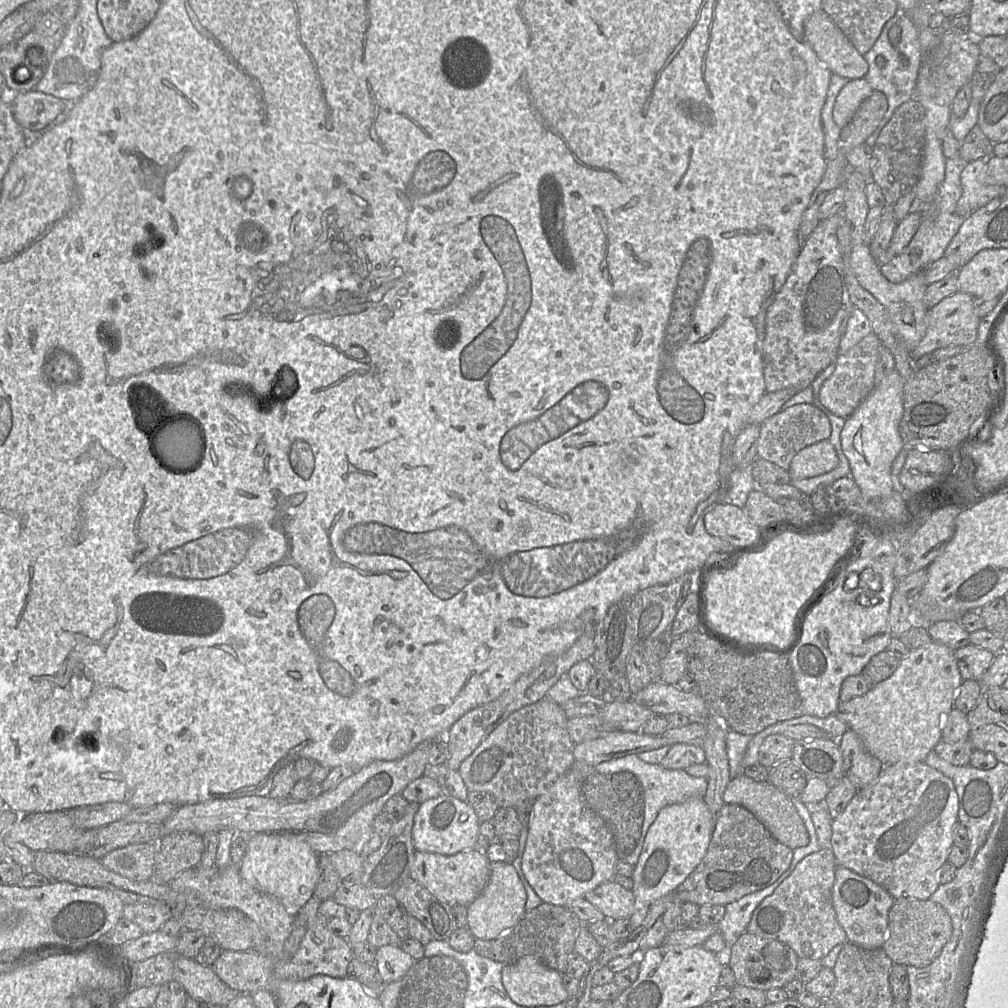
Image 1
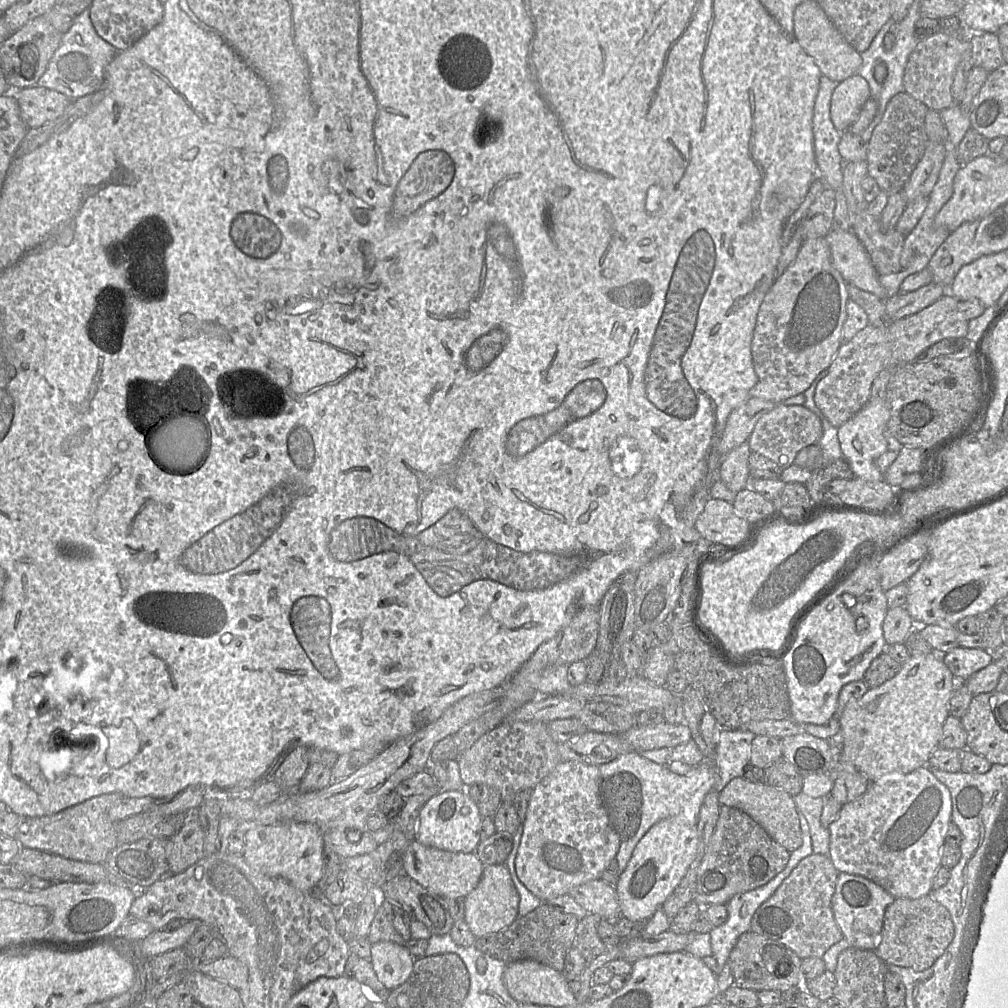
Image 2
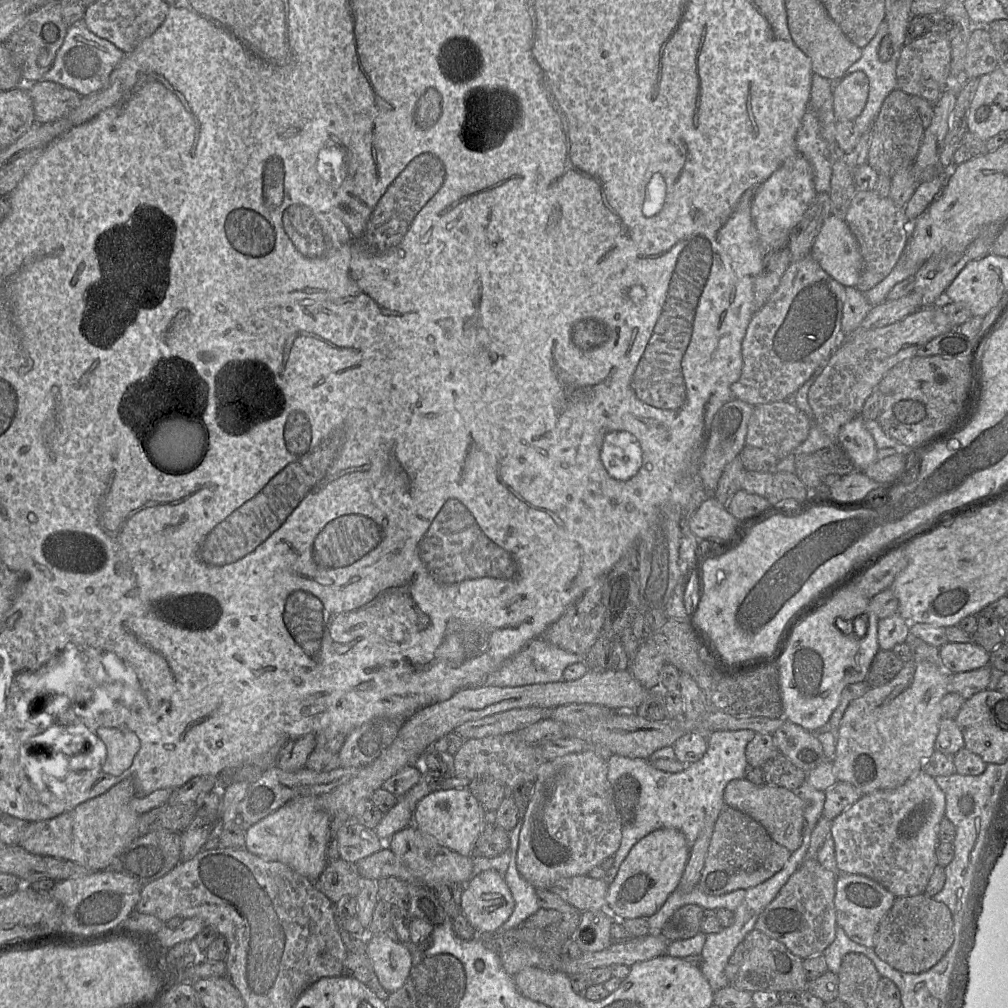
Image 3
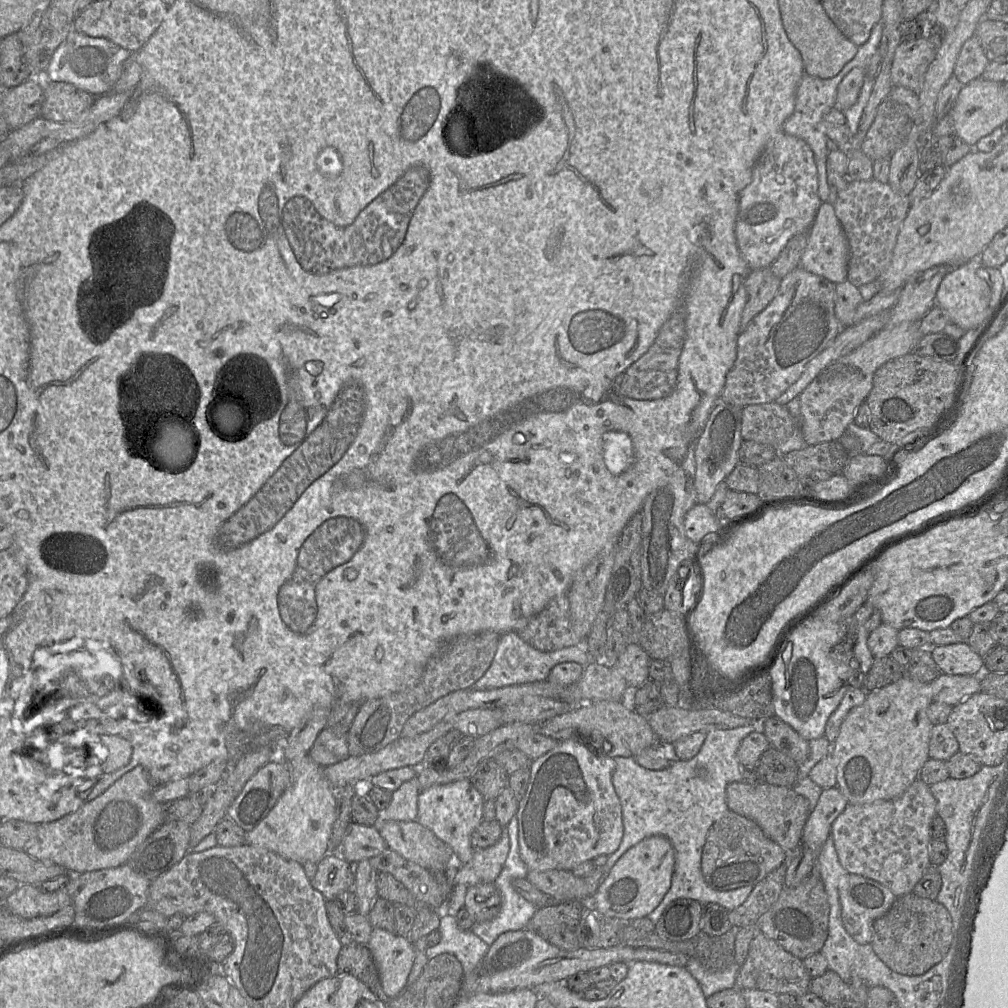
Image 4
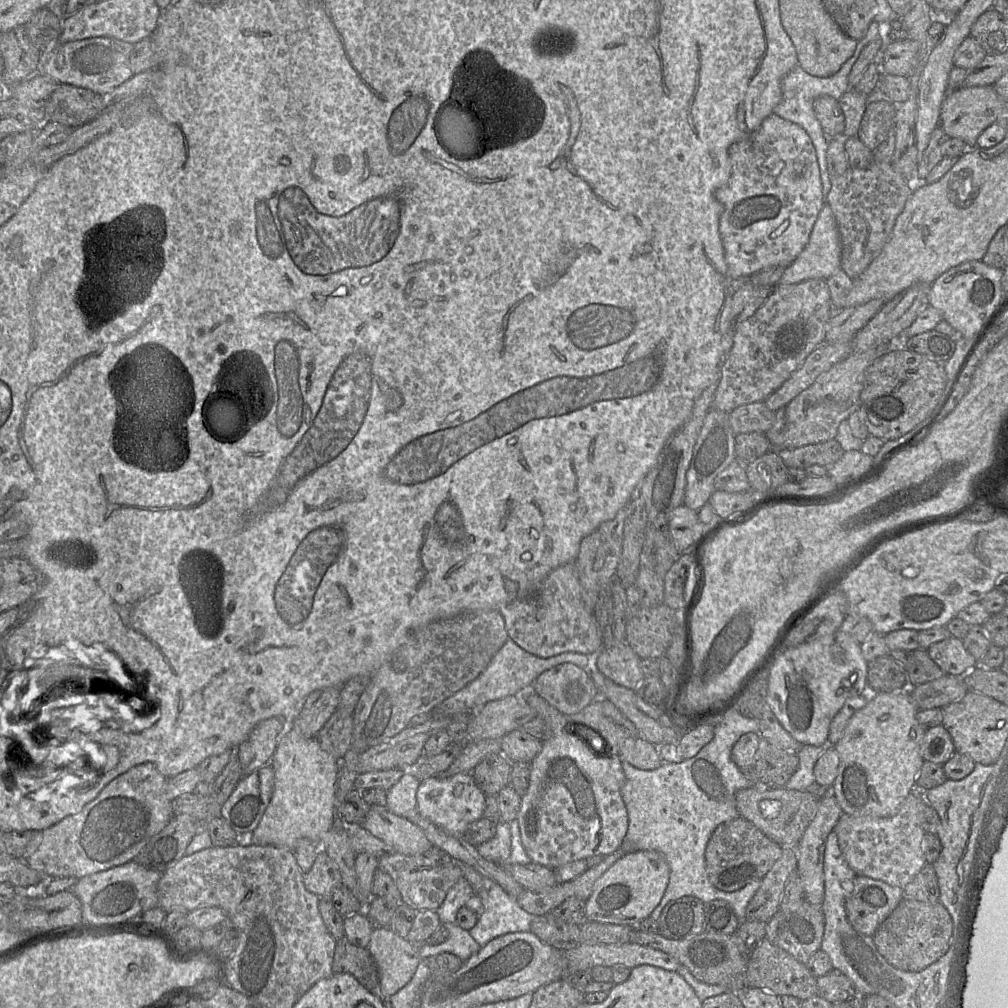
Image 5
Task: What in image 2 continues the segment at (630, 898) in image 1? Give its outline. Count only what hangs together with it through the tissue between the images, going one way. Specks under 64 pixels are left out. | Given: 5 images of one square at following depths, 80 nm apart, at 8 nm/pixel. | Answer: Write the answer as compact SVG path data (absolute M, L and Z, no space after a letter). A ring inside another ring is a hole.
M600 878L574 887L569 895L589 913L598 914L607 920L616 920L621 916L615 886Z

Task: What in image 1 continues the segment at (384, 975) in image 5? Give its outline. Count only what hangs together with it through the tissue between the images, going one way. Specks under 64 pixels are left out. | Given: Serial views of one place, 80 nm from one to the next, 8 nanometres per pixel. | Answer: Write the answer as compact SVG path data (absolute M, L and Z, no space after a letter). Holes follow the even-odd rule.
M385 945L377 949L376 967L385 983L407 976L415 962L410 954L398 946Z

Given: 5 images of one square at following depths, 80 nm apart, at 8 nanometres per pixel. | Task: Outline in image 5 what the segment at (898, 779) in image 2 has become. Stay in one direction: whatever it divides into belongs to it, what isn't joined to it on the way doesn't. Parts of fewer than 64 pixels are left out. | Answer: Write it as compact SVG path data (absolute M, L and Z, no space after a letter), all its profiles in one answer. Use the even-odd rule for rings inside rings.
M914 788L893 817L855 817L842 813L834 831L840 850L856 875L881 880L902 889L914 878L927 863L922 850L925 832L920 825L925 805L922 791Z

